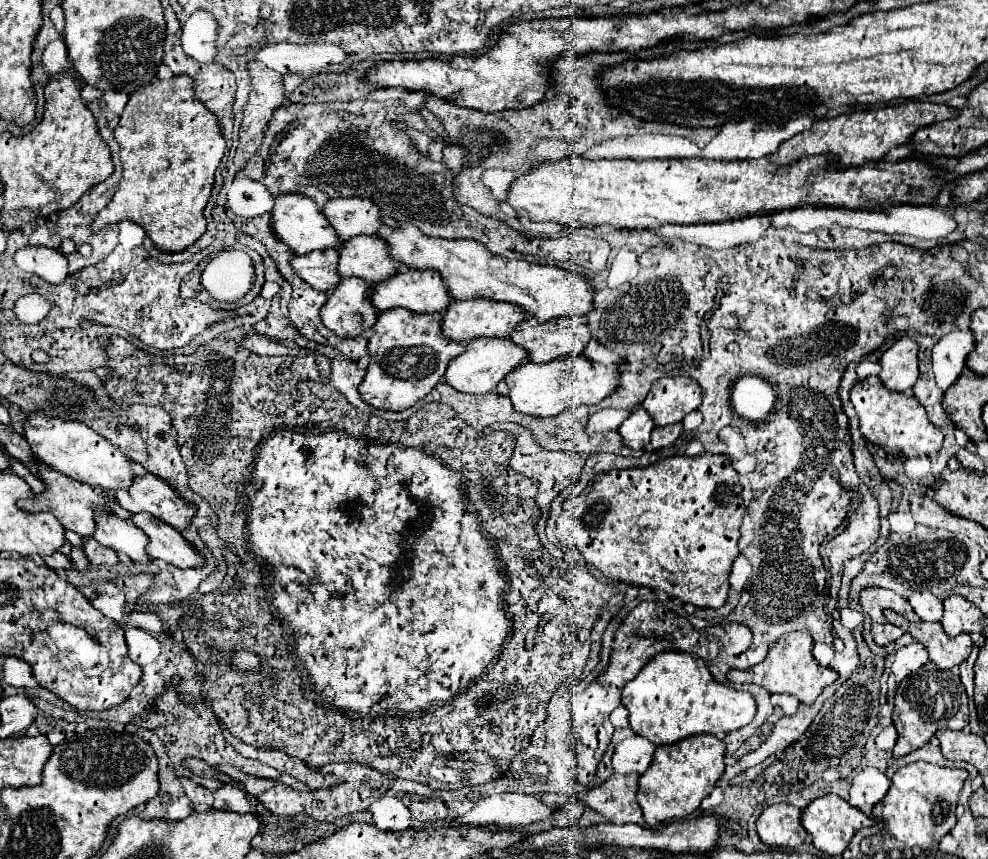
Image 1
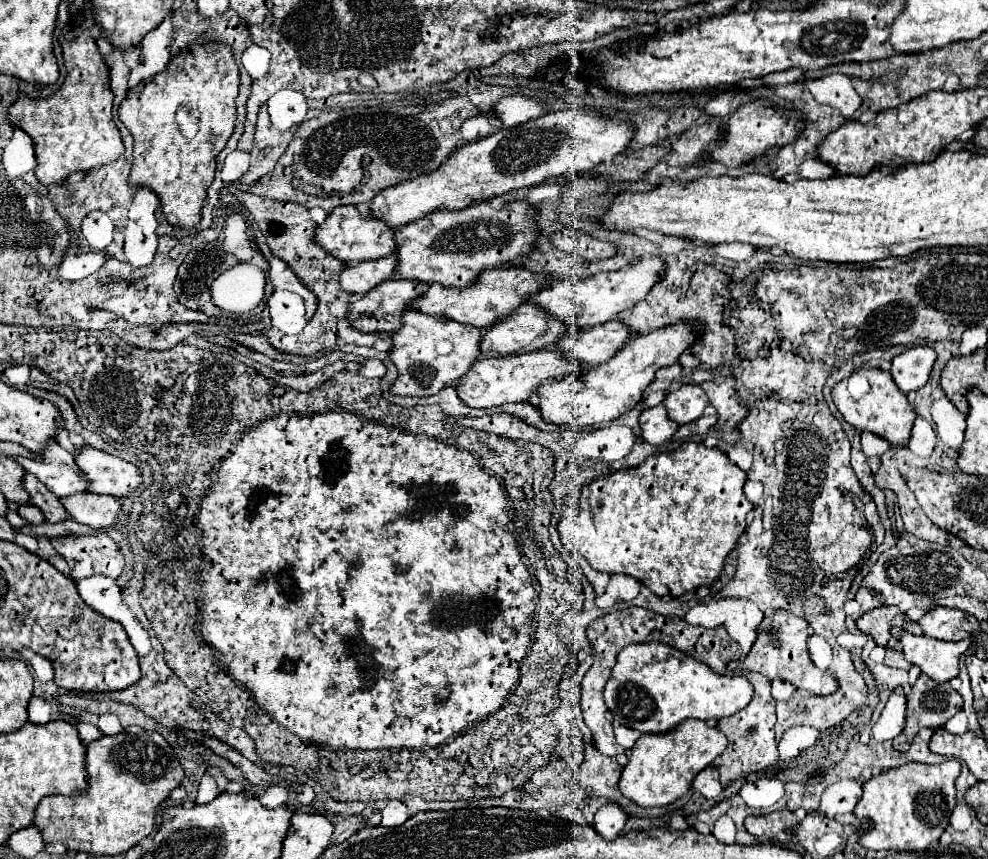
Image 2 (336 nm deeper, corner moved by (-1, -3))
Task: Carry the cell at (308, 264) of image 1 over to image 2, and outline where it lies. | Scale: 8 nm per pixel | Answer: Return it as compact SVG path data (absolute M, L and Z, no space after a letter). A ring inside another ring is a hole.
M393 254L389 258L367 260L355 266L347 266L341 272L341 288L351 294L365 294L377 284L393 278Z

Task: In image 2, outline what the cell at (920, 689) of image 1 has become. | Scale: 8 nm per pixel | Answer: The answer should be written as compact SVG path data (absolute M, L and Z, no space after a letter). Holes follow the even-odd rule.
M921 674L907 696L907 724L893 740L893 748L905 752L921 728L941 728L963 706L961 696L949 682L935 682Z

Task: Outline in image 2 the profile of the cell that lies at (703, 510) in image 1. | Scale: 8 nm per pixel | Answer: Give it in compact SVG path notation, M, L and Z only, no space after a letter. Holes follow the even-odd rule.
M683 442L687 446L669 454L653 454L641 466L613 472L605 478L591 480L585 490L587 498L579 498L579 526L571 534L561 536L563 544L581 552L599 572L623 572L637 578L657 596L677 598L693 592L703 584L713 584L725 566L727 554L747 528L747 514L753 504L743 494L747 474L733 464L719 448L707 448L701 442Z

